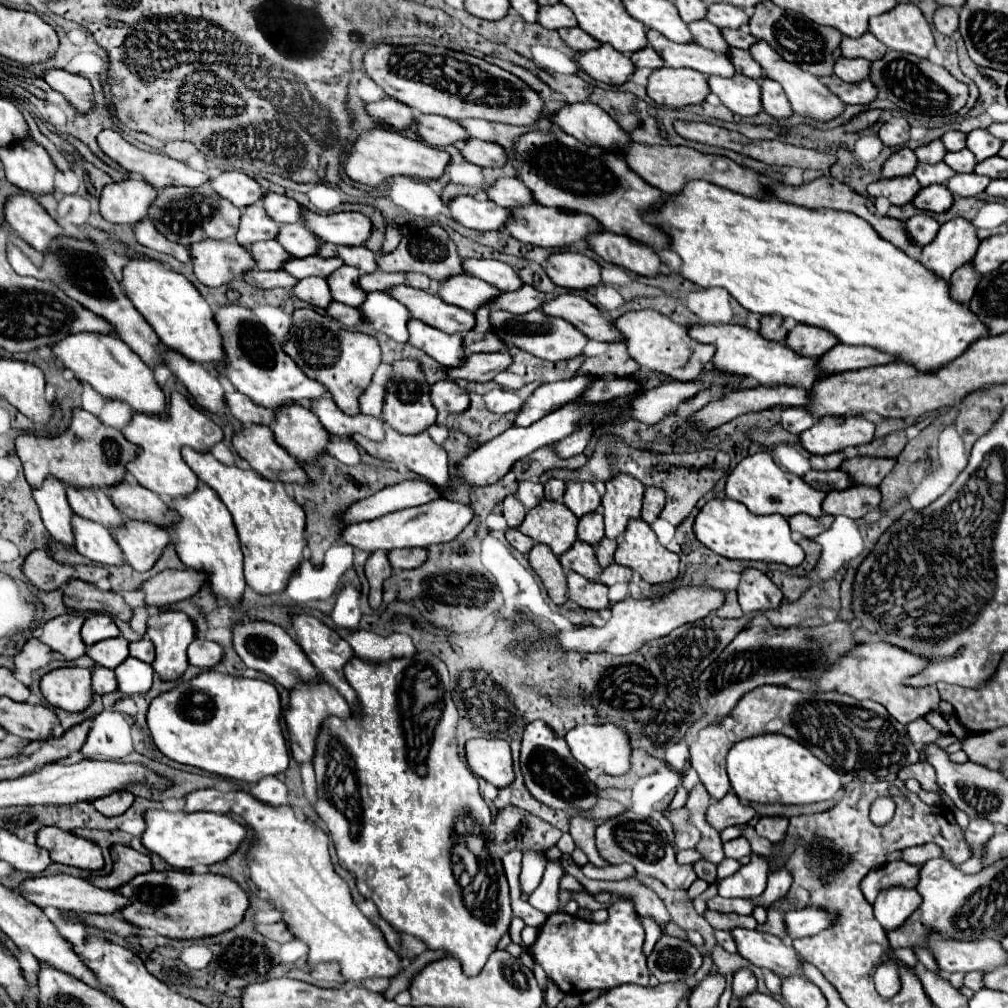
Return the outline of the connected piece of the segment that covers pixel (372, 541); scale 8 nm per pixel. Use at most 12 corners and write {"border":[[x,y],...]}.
{"border":[[435,498],[349,524],[341,538],[367,552],[451,542],[473,518]]}

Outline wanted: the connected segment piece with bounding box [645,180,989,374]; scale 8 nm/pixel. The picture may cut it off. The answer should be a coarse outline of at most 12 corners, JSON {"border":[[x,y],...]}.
{"border":[[705,180],[681,276],[911,364],[989,328],[855,214]]}

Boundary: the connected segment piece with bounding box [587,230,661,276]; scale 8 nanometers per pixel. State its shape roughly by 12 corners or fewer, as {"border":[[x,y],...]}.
{"border":[[607,230],[587,242],[603,260],[659,276],[661,260],[645,244]]}

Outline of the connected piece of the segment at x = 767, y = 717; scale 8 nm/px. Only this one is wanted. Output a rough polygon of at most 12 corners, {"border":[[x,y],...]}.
{"border":[[751,690],[689,746],[711,798],[733,744],[781,718],[835,772],[891,778],[919,752],[881,704]]}

